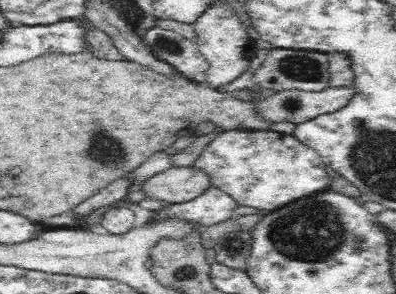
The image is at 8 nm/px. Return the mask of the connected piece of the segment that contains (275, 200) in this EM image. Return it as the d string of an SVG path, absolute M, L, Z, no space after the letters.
M222 129L189 166L203 171L210 186L230 194L238 205L258 208L263 212L274 211L311 192L327 188L326 164L319 154L293 136L268 129Z

